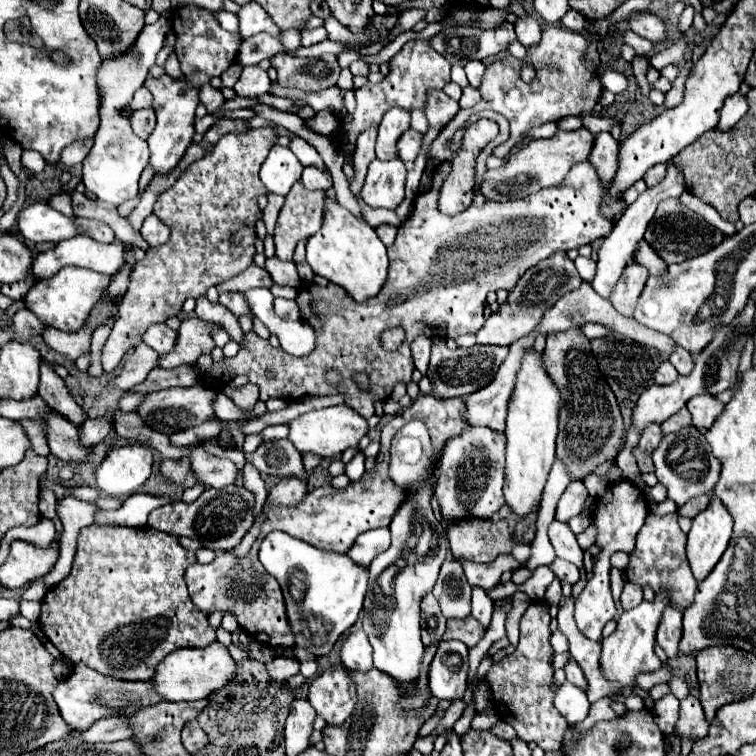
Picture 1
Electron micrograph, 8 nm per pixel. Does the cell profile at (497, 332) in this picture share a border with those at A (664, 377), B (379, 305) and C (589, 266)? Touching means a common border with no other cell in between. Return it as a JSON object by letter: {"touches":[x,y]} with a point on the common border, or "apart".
{"A":"apart","B":{"touches":[535,265]},"C":{"touches":[578,271]}}

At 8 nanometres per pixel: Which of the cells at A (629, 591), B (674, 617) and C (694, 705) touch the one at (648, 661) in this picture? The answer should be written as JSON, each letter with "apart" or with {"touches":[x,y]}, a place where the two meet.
{"A":{"touches":[634,607]},"B":{"touches":[658,623]},"C":"apart"}

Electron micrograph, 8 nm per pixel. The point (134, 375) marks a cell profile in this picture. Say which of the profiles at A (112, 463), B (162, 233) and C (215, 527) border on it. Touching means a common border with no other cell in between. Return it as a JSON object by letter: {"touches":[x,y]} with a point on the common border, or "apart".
{"A":"apart","B":"apart","C":"apart"}

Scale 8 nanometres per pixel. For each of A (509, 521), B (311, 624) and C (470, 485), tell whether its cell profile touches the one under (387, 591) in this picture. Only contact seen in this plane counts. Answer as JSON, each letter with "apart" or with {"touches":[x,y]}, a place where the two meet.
{"A":{"touches":[448,541]},"B":{"touches":[367,588]},"C":{"touches":[435,483]}}

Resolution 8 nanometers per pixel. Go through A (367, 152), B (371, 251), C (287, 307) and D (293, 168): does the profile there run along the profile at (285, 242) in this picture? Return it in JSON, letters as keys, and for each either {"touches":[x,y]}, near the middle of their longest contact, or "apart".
{"A":"apart","B":{"touches":[322,218]},"C":"apart","D":{"touches":[292,186]}}

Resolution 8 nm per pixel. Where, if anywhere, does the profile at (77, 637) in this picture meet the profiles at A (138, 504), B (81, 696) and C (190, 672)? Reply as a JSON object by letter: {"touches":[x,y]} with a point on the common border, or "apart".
{"A":{"touches":[120,525]},"B":{"touches":[109,675]},"C":{"touches":[181,648]}}

